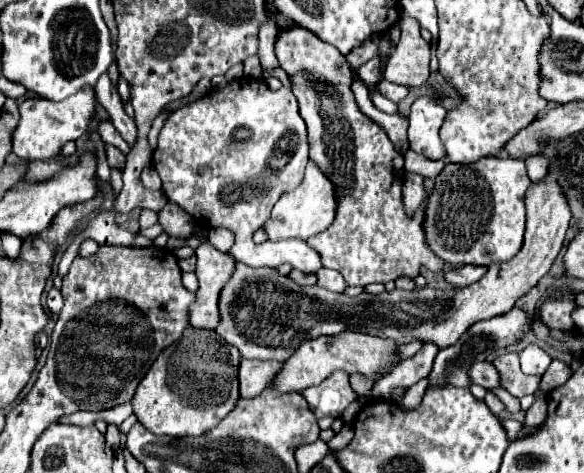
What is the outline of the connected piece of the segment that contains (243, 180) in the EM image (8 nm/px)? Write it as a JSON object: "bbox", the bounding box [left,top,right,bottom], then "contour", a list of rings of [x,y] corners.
{"bbox":[154,77,322,273],"contour":[[[242,77],[242,79],[238,79],[238,81],[232,81],[232,83],[226,85],[224,89],[212,89],[212,91],[206,93],[202,99],[198,99],[198,101],[194,101],[194,103],[182,107],[182,109],[178,109],[178,111],[172,111],[172,113],[168,115],[168,119],[164,121],[164,127],[162,127],[160,135],[158,135],[158,147],[156,147],[156,151],[154,151],[154,167],[156,167],[156,171],[158,171],[160,179],[162,179],[162,191],[164,191],[164,195],[166,195],[170,201],[174,201],[176,205],[180,205],[186,213],[190,213],[190,215],[194,217],[194,221],[196,221],[200,227],[204,227],[204,229],[226,227],[226,229],[234,231],[234,233],[236,233],[236,243],[234,243],[234,247],[228,251],[232,257],[236,257],[238,261],[242,261],[242,263],[246,263],[246,265],[250,265],[250,267],[278,267],[278,265],[282,265],[282,263],[290,263],[294,269],[300,269],[300,271],[304,271],[304,273],[316,273],[316,271],[322,267],[322,265],[320,265],[320,257],[318,257],[318,253],[316,253],[314,249],[310,249],[310,247],[306,245],[306,241],[292,238],[283,240],[281,244],[262,243],[262,245],[256,245],[256,243],[252,241],[252,233],[254,233],[258,227],[262,227],[262,225],[266,223],[266,219],[270,217],[270,211],[272,211],[274,203],[280,199],[280,195],[286,193],[286,191],[290,191],[290,189],[296,189],[296,187],[302,183],[306,163],[308,163],[306,123],[304,123],[302,117],[300,117],[298,101],[296,101],[292,89],[282,87],[282,89],[278,89],[278,91],[272,91],[262,79],[246,79],[246,77]]]}

